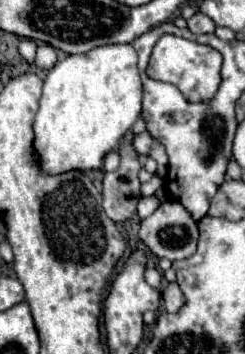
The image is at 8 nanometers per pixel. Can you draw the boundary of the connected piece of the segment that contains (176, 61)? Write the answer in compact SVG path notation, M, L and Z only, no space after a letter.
M165 34L163 38L159 38L159 42L153 48L147 74L151 78L175 84L191 102L207 103L219 88L219 82L221 82L219 70L221 70L221 54L215 48L203 46L173 34Z

